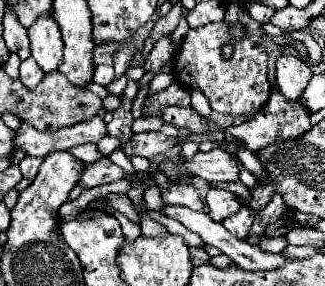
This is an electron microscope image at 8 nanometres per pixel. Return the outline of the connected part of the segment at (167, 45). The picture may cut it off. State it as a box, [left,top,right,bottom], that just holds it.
[144,33,174,73]

